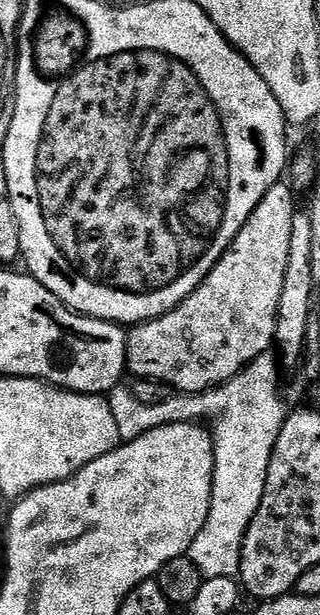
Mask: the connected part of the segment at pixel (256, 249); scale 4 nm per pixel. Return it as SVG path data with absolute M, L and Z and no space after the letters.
M280 181L276 185L272 185L272 189L268 189L268 193L260 201L260 205L256 205L252 217L248 217L244 229L240 229L238 236L232 240L229 249L222 255L222 260L210 270L206 280L179 307L173 307L168 313L164 313L160 317L149 319L146 323L133 324L129 328L126 337L126 369L134 379L151 379L157 383L166 383L175 392L198 395L201 391L211 391L214 387L222 386L232 377L239 375L253 359L260 357L260 353L274 347L276 317L280 309L280 293L284 290L284 273L288 269L288 248L292 242L292 217L296 210L294 198L296 198L296 192L289 182Z

